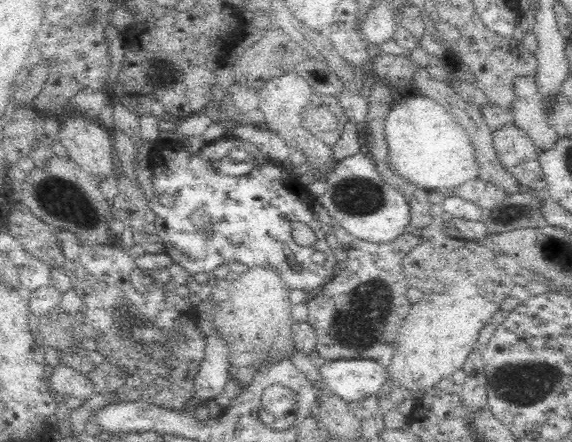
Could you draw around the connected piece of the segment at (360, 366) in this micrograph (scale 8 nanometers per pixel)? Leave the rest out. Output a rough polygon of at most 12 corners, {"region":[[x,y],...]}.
{"region":[[326,361],[319,374],[347,403],[376,395],[388,378],[378,361]]}

